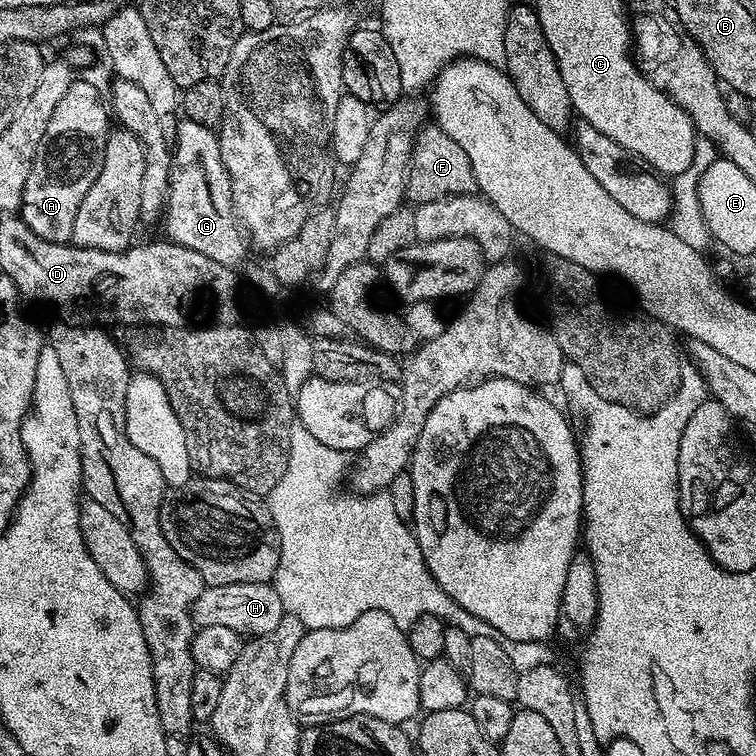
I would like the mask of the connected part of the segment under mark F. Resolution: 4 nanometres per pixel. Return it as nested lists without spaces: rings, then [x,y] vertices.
[[[421,127],[414,137],[410,163],[406,173],[406,196],[413,205],[419,206],[443,196],[467,196],[477,191],[476,179],[468,161],[466,150],[450,138],[441,128]]]

